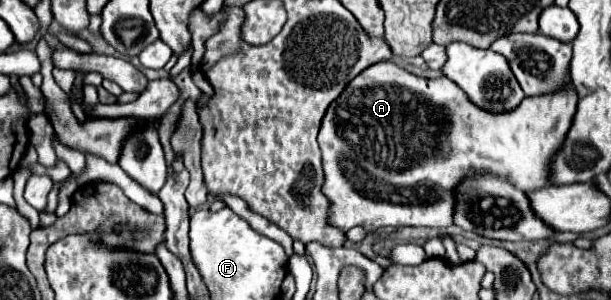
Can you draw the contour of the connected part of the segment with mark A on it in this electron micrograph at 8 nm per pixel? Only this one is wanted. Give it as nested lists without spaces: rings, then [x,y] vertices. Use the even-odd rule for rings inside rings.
[[[393,61],[387,63],[375,63],[371,67],[367,67],[365,71],[361,71],[345,89],[343,95],[339,95],[339,99],[335,99],[321,123],[321,131],[319,131],[319,147],[323,151],[323,169],[325,169],[325,187],[323,193],[329,197],[331,201],[331,225],[341,227],[343,231],[349,231],[355,225],[361,225],[365,231],[375,231],[379,227],[405,227],[405,225],[417,225],[417,227],[449,227],[453,225],[453,215],[455,215],[455,187],[459,187],[459,179],[463,179],[463,175],[467,175],[467,171],[491,171],[491,175],[503,175],[503,179],[507,179],[509,183],[513,183],[513,187],[519,187],[519,191],[527,193],[527,191],[535,191],[535,189],[543,189],[551,185],[551,165],[553,157],[557,155],[559,147],[563,147],[567,131],[573,123],[573,115],[577,111],[577,93],[573,87],[567,87],[565,91],[559,91],[557,95],[539,95],[535,99],[525,97],[523,103],[519,107],[515,107],[513,111],[503,111],[503,113],[489,113],[483,111],[481,107],[475,107],[475,103],[471,103],[471,99],[467,99],[467,95],[463,95],[463,89],[447,79],[423,79],[423,77],[415,77],[409,71],[397,67]]]

